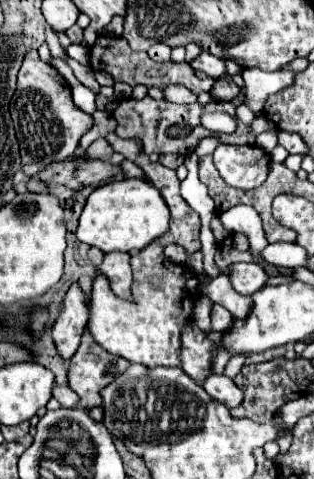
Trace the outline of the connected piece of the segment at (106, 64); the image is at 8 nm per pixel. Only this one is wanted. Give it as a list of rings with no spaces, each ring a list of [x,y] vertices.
[[[104,33],[102,37],[98,37],[98,43],[90,49],[90,65],[96,71],[106,71],[114,77],[114,81],[124,81],[132,87],[136,85],[146,85],[146,87],[158,87],[164,89],[168,85],[184,85],[188,87],[194,95],[202,93],[202,91],[210,91],[214,87],[214,79],[206,77],[206,79],[198,79],[192,71],[192,67],[188,63],[154,63],[150,57],[144,57],[146,53],[136,53],[128,47],[128,43],[122,41],[122,37],[114,37]]]

